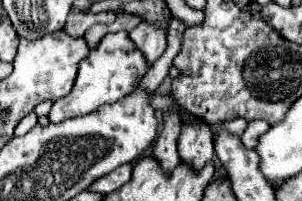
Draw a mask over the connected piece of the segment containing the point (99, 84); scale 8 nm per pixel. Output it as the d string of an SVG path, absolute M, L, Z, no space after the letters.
M126 31L108 33L102 37L98 49L90 51L88 57L80 63L74 89L70 91L70 95L54 101L48 119L52 123L60 123L64 119L88 115L104 103L116 103L118 99L130 95L138 87L138 81L144 77L144 73L148 69L150 69L150 65L146 63L144 53L132 43L132 39L128 37Z

